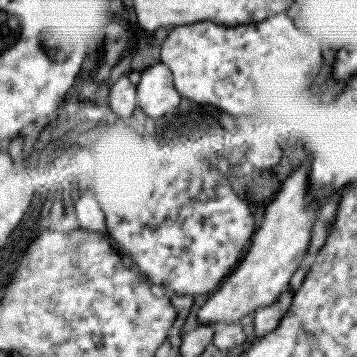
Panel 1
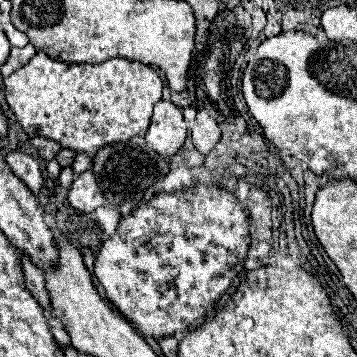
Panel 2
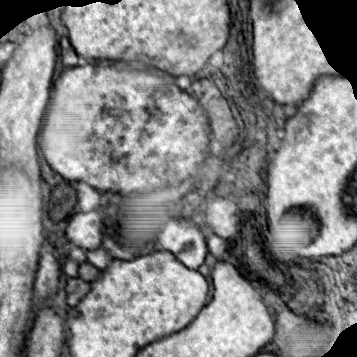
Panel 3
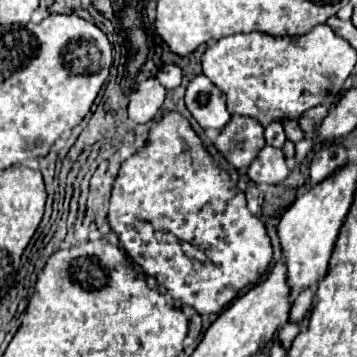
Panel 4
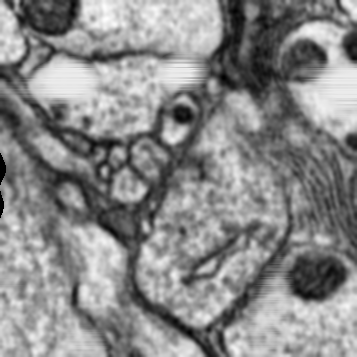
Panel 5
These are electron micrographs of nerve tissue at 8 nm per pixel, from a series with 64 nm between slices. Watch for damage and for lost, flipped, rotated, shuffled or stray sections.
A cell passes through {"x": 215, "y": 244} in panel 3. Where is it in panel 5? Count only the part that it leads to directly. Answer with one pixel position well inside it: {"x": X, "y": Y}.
{"x": 213, "y": 85}

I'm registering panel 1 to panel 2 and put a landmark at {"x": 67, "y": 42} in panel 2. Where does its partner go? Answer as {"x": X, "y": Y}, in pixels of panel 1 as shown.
{"x": 255, "y": 3}

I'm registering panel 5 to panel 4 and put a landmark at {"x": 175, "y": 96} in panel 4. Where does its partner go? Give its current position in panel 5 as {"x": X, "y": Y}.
{"x": 212, "y": 110}

